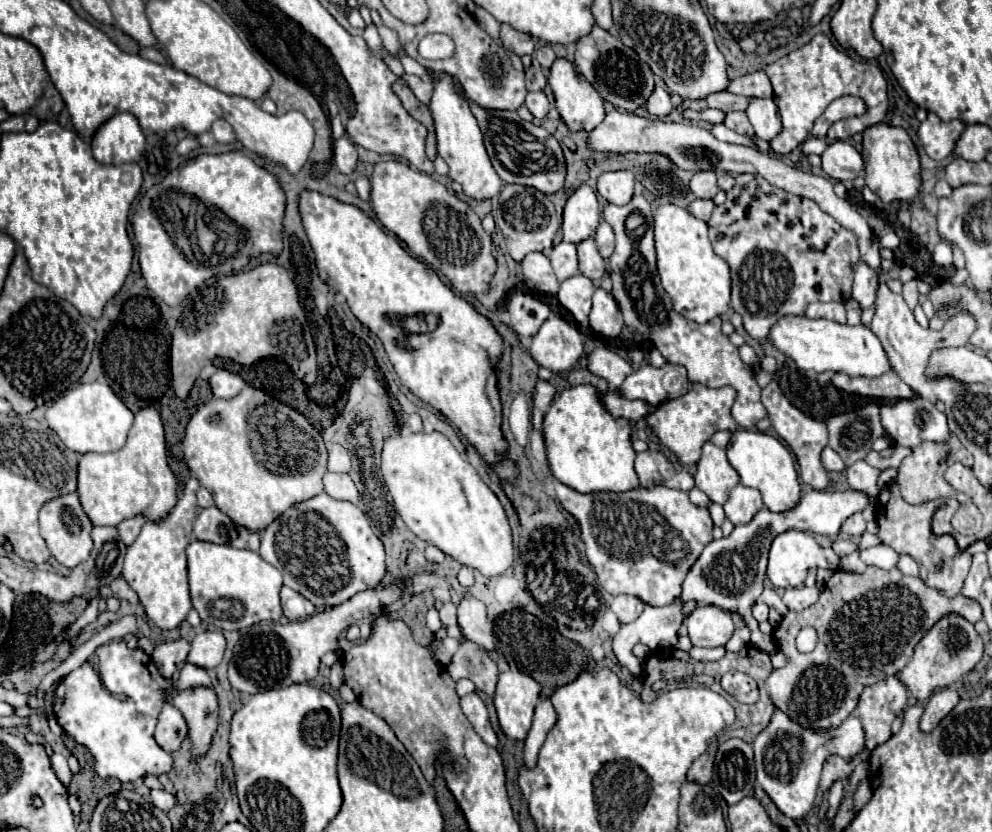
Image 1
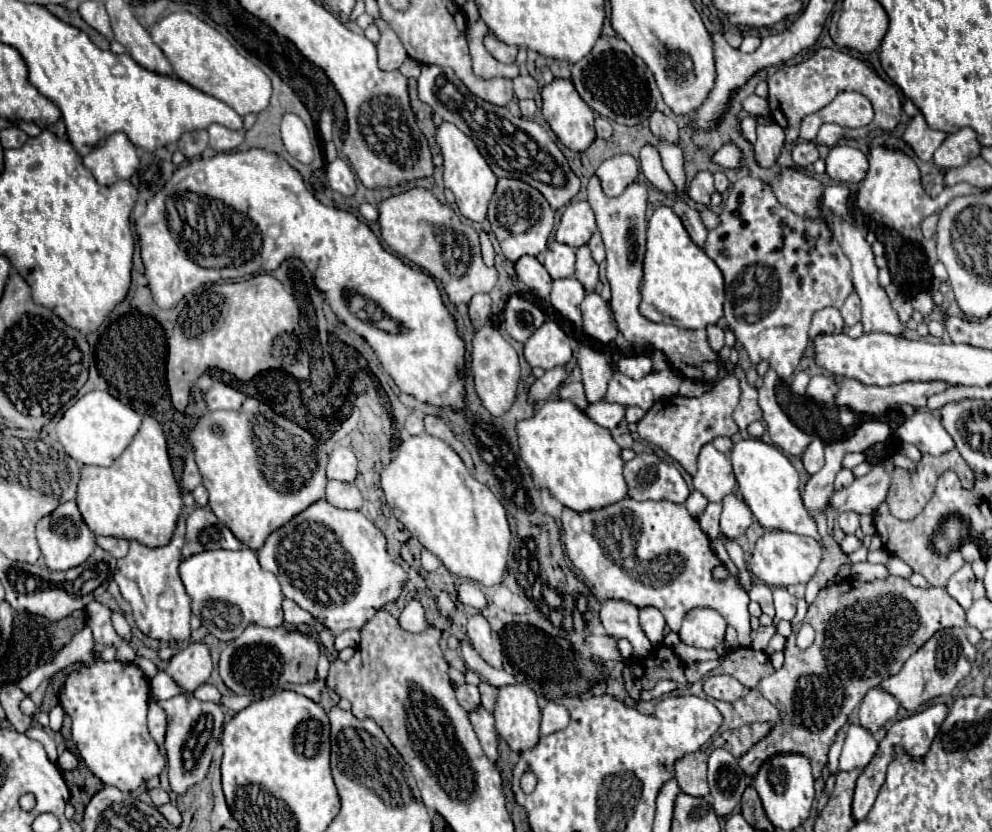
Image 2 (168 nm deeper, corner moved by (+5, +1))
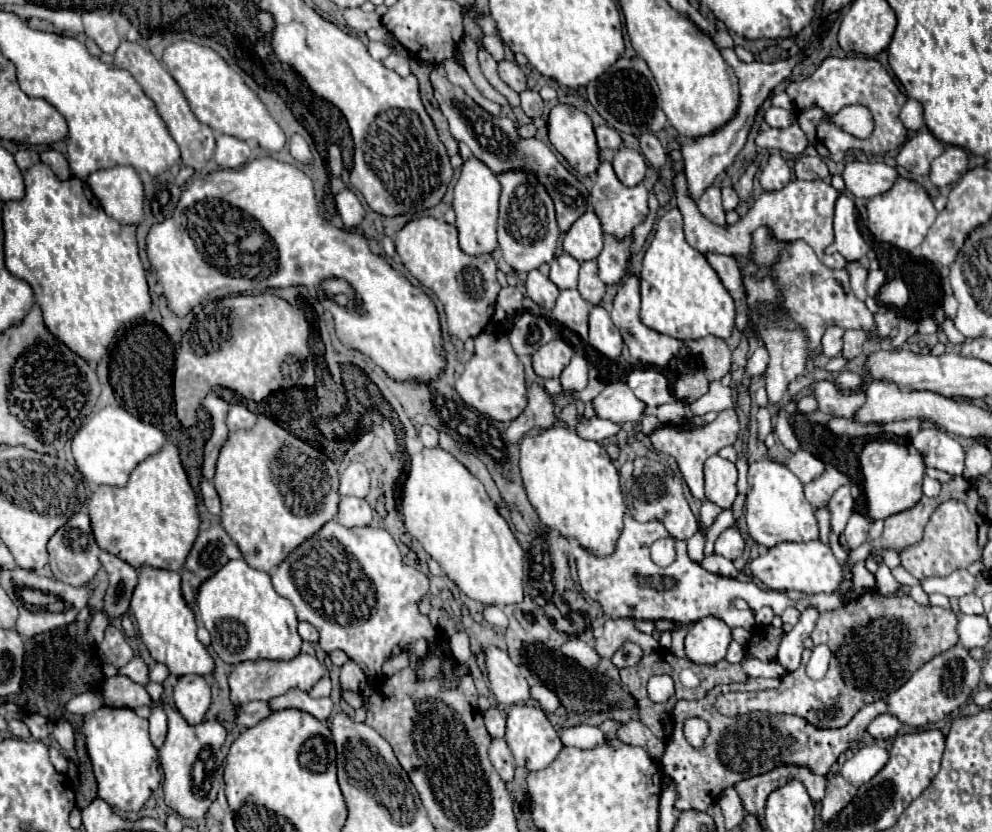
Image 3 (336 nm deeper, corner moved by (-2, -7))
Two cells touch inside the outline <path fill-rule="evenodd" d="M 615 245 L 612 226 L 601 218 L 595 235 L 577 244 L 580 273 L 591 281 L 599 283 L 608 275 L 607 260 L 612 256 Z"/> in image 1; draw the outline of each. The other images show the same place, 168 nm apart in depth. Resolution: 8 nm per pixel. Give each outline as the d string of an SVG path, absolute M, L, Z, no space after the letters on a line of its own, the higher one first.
M601 218L593 238L596 240L598 252L602 255L602 258L608 260L612 256L612 252L614 252L616 240L612 226L604 218Z
M593 237L584 239L577 244L579 270L582 275L595 283L608 275L607 260L598 252L596 240Z

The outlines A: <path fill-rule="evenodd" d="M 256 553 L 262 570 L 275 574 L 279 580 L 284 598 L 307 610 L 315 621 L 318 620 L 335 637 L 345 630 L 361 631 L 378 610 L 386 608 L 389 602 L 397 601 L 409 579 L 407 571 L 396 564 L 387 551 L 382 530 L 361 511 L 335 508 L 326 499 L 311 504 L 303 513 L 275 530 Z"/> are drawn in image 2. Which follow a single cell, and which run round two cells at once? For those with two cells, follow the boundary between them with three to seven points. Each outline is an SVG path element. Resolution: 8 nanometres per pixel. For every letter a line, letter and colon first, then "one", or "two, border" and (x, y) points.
A: one

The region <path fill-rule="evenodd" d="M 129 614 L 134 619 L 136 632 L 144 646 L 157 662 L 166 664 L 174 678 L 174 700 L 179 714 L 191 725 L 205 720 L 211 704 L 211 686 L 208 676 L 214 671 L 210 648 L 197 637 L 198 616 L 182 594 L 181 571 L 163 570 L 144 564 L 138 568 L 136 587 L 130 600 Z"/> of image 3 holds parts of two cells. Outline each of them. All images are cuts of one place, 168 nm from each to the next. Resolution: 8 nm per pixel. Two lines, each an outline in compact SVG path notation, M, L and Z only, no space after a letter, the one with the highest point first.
M144 564L138 568L136 587L130 600L129 614L134 619L136 632L157 662L166 664L170 677L185 674L209 676L214 671L210 648L197 637L198 616L182 594L181 571L163 570Z
M185 674L174 682L174 700L171 699L179 714L191 725L205 720L211 704L211 686L208 676L201 674Z

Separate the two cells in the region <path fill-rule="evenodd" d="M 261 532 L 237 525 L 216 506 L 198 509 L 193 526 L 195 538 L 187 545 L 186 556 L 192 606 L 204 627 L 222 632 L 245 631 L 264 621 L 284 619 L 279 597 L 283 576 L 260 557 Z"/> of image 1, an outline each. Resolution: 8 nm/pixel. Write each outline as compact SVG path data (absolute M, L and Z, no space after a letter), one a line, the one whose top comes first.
M216 506L198 509L198 516L193 526L195 538L201 541L232 545L237 549L254 552L259 552L261 532L250 531L242 525L237 525Z
M193 538L187 545L186 556L192 606L204 627L222 632L245 631L264 621L284 619L279 597L283 576L274 565L264 561L259 552Z

